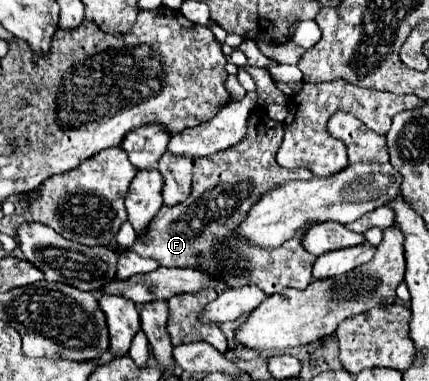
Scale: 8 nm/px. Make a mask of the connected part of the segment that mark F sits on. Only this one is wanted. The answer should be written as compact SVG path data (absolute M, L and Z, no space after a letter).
M260 106L258 110L254 110L250 114L248 136L246 136L246 140L240 142L240 146L228 148L228 150L212 154L212 156L196 156L194 170L192 170L190 196L176 206L162 206L160 212L156 214L156 220L152 220L152 224L148 228L148 236L144 240L136 238L132 250L144 258L152 258L152 260L160 262L160 266L166 266L166 268L194 268L194 270L208 272L210 276L216 276L216 280L226 284L226 288L242 288L242 286L254 284L260 290L264 290L268 296L272 296L284 288L306 288L312 282L312 264L316 260L316 256L308 254L302 246L302 238L310 226L302 228L298 232L298 236L284 242L284 246L278 246L276 250L264 250L264 248L260 250L258 246L252 248L242 238L238 240L238 232L236 232L236 228L242 224L242 220L248 216L250 208L260 200L262 194L278 188L280 184L284 184L288 180L310 180L312 178L312 172L308 172L306 168L286 170L276 164L276 152L282 142L282 128L284 126L280 122L270 120L266 110Z

